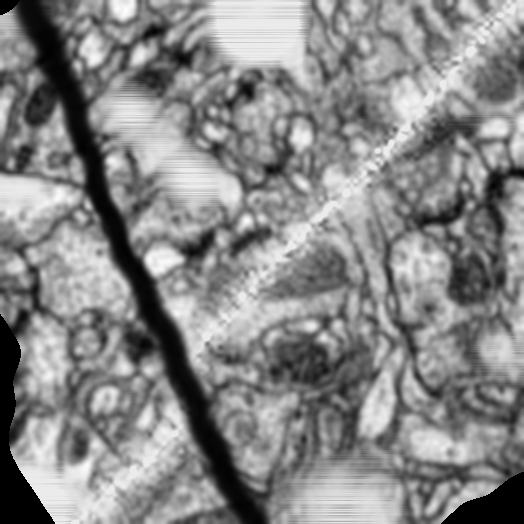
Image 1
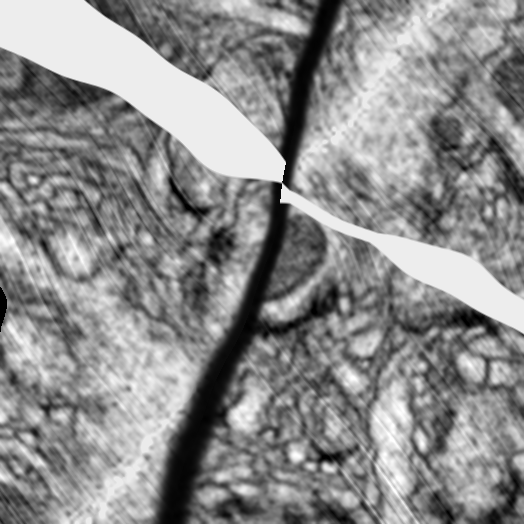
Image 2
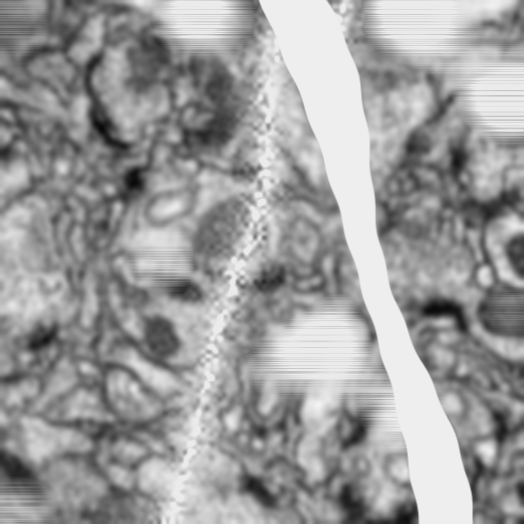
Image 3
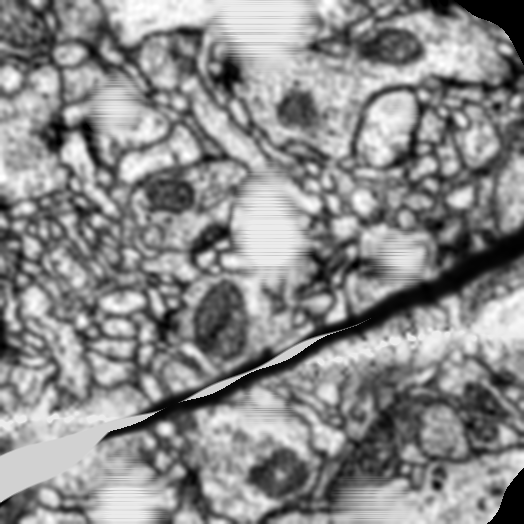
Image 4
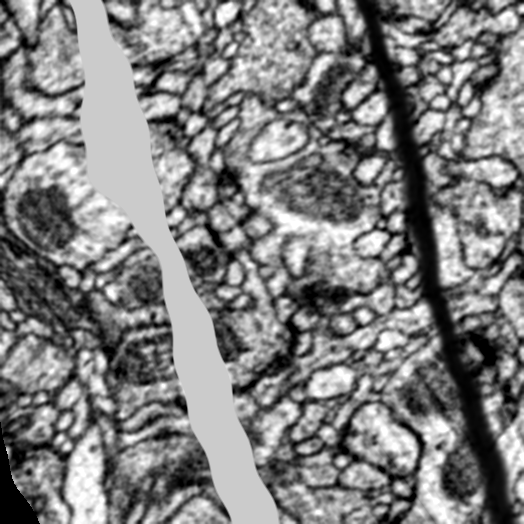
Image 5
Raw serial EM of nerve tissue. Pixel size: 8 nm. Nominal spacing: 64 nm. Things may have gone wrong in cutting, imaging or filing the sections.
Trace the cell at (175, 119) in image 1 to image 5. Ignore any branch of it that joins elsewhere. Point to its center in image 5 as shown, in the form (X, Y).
(445, 272)

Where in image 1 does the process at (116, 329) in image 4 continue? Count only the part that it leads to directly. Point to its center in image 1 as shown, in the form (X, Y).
(333, 177)

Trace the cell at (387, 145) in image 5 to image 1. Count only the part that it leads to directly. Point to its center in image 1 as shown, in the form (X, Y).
(301, 135)

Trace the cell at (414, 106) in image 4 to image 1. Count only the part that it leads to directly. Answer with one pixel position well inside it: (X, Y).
(101, 403)

